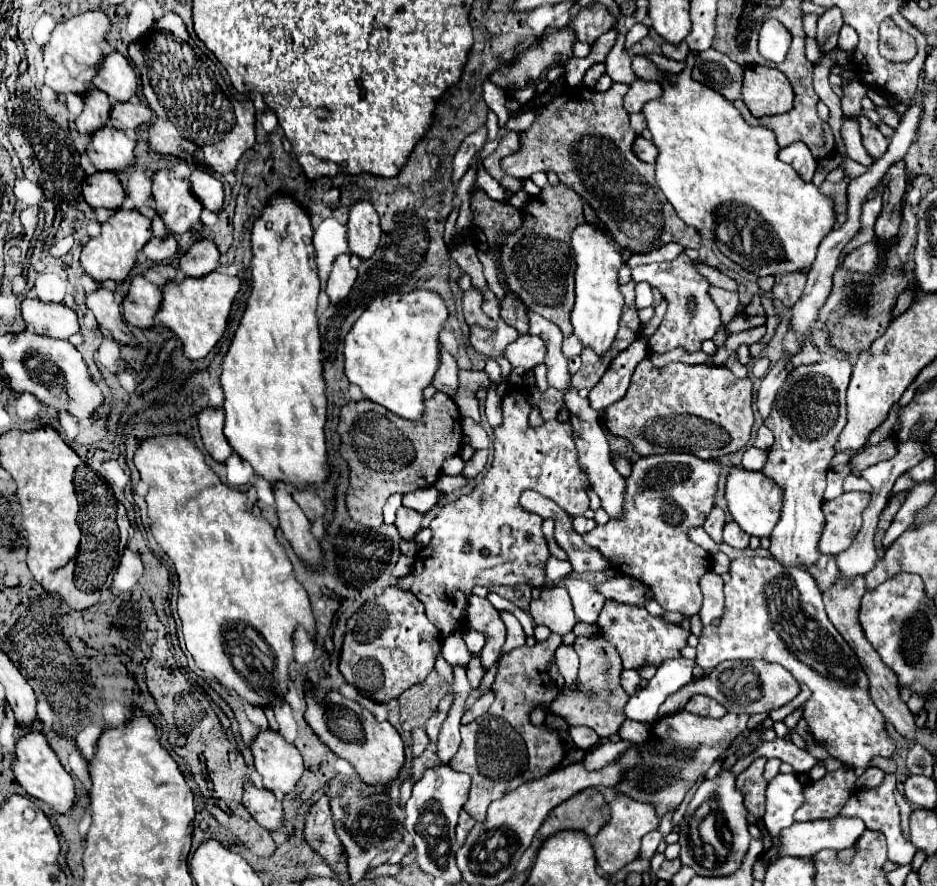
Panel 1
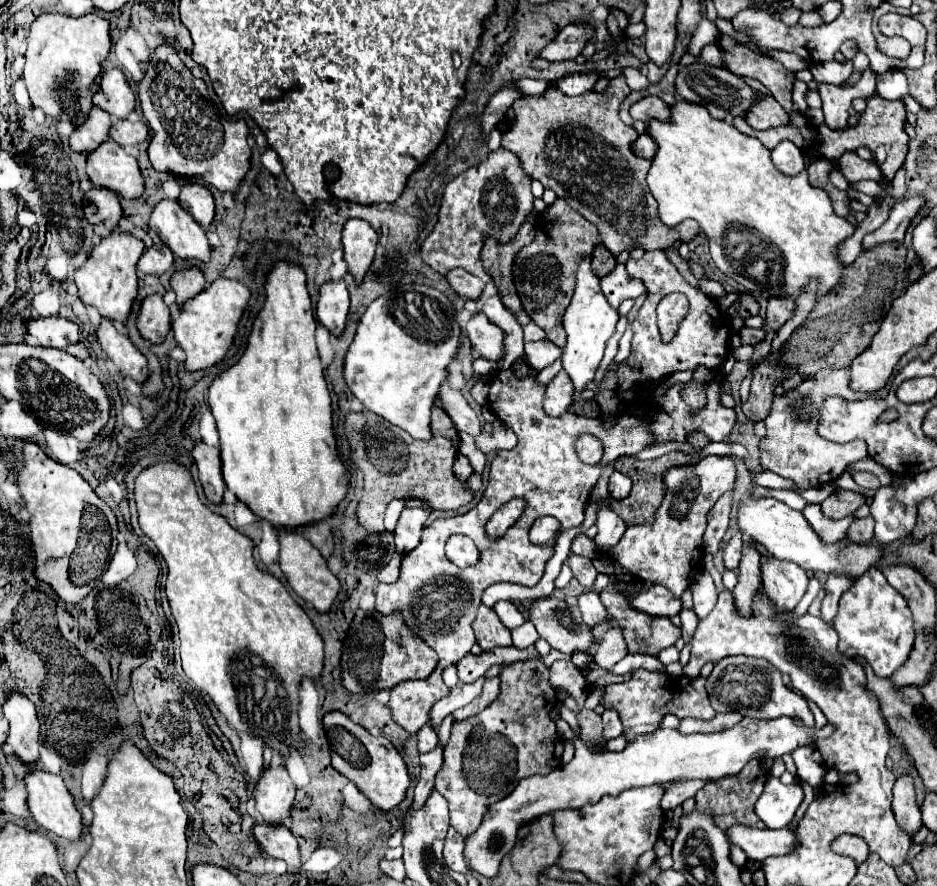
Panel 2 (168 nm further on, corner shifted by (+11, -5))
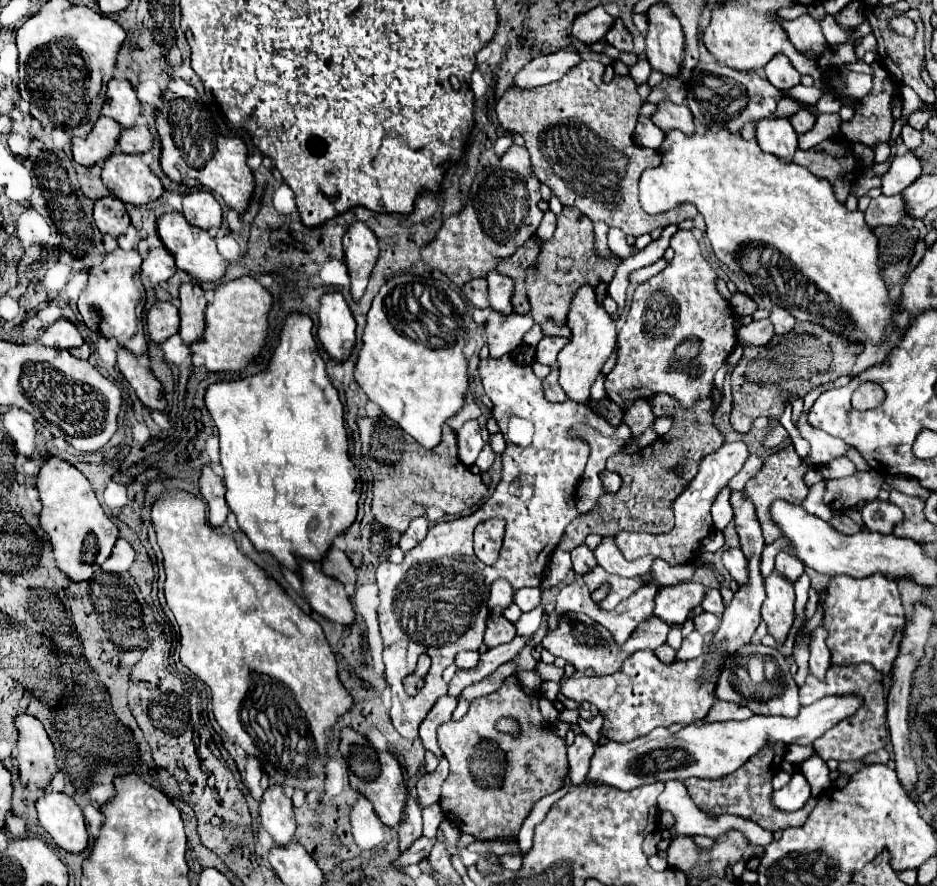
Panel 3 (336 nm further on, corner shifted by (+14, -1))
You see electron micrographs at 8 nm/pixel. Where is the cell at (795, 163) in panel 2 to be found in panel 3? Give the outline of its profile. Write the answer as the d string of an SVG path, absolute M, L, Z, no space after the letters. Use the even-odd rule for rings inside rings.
M768 118L756 122L756 140L768 154L778 156L782 162L792 162L798 148L798 134L786 118Z

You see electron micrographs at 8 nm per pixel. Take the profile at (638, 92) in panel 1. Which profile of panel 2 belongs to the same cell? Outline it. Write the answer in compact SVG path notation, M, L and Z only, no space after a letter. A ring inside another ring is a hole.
M645 96L637 104L631 106L631 118L649 122L649 120L661 120L661 122L671 122L671 108L657 96Z

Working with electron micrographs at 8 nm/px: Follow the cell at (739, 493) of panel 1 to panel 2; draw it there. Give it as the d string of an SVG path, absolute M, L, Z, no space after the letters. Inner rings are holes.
M749 494L739 508L737 520L745 538L763 544L775 558L795 562L807 572L811 570L825 574L847 574L849 578L859 578L863 572L867 572L881 560L883 552L883 548L875 542L855 544L847 538L839 540L837 544L825 544L799 510L793 510L775 498L755 498Z

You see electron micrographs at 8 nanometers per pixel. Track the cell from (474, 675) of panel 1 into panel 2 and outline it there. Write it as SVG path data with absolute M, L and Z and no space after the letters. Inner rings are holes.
M507 646L507 648L491 648L487 652L483 652L481 656L475 654L467 654L459 660L457 670L459 670L459 680L461 682L475 682L477 678L481 678L491 666L495 664L513 664L513 662L525 662L531 658L537 658L539 652L535 650L535 646L529 648L515 648L515 646Z

